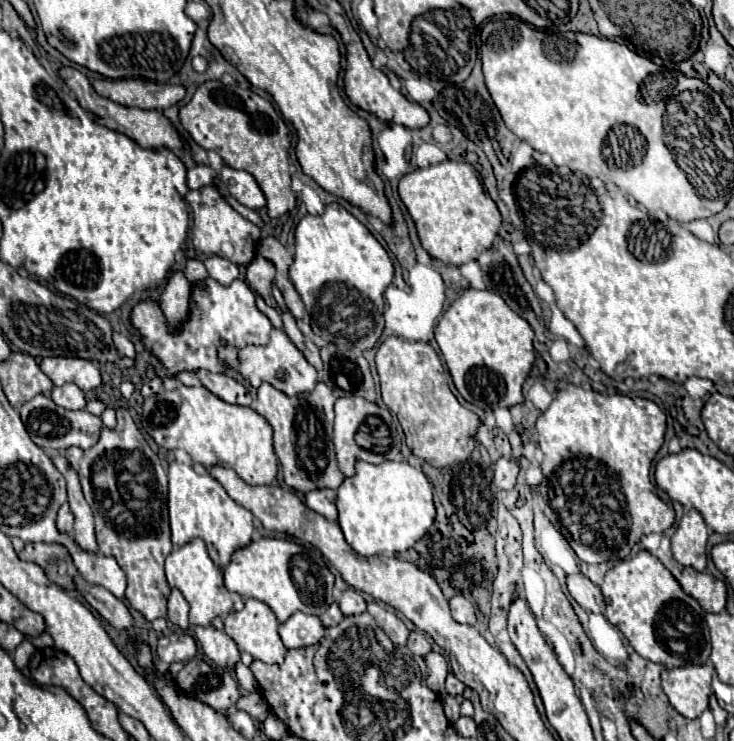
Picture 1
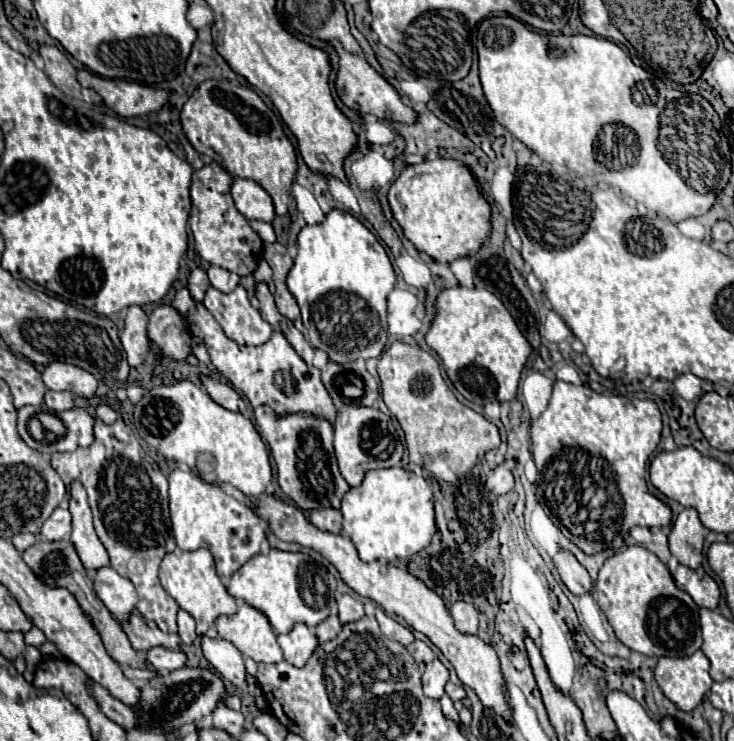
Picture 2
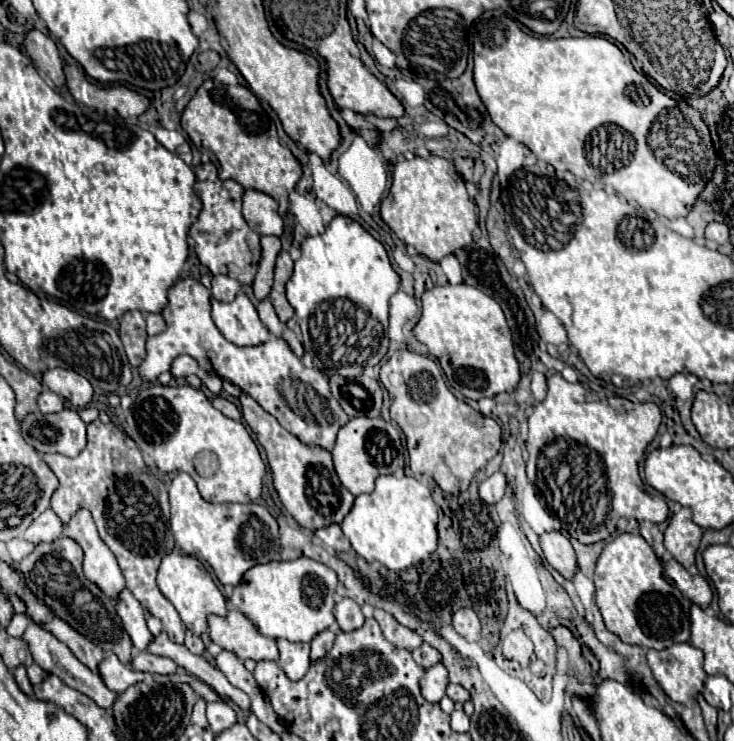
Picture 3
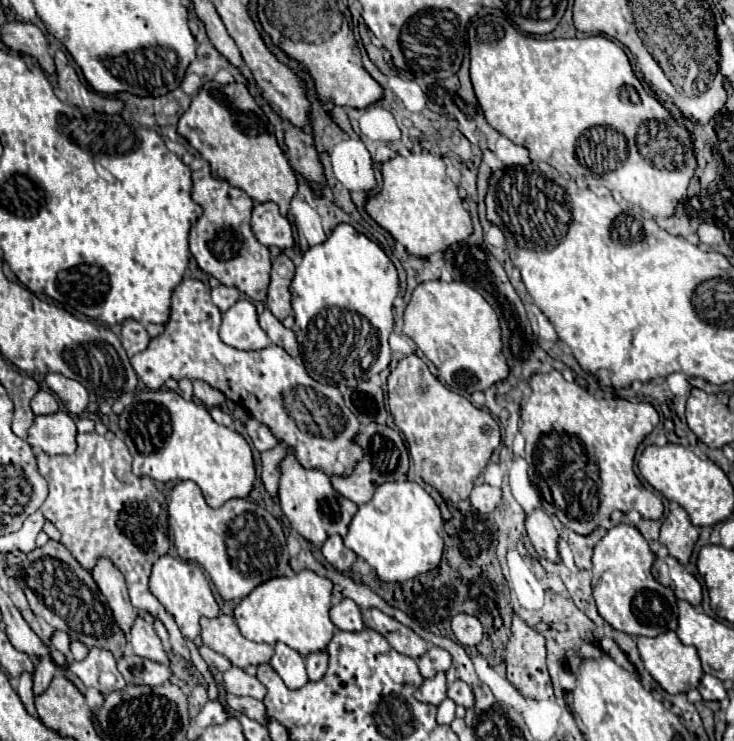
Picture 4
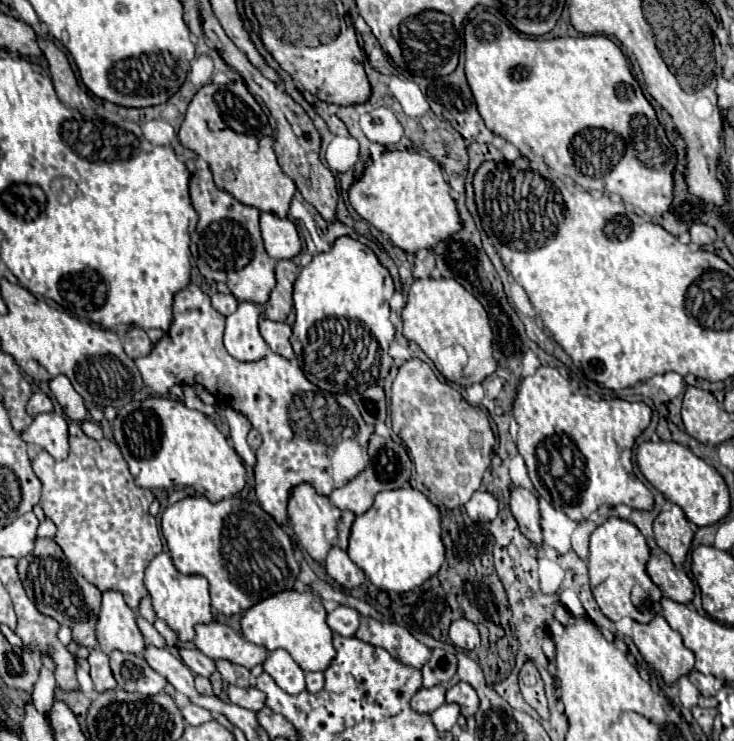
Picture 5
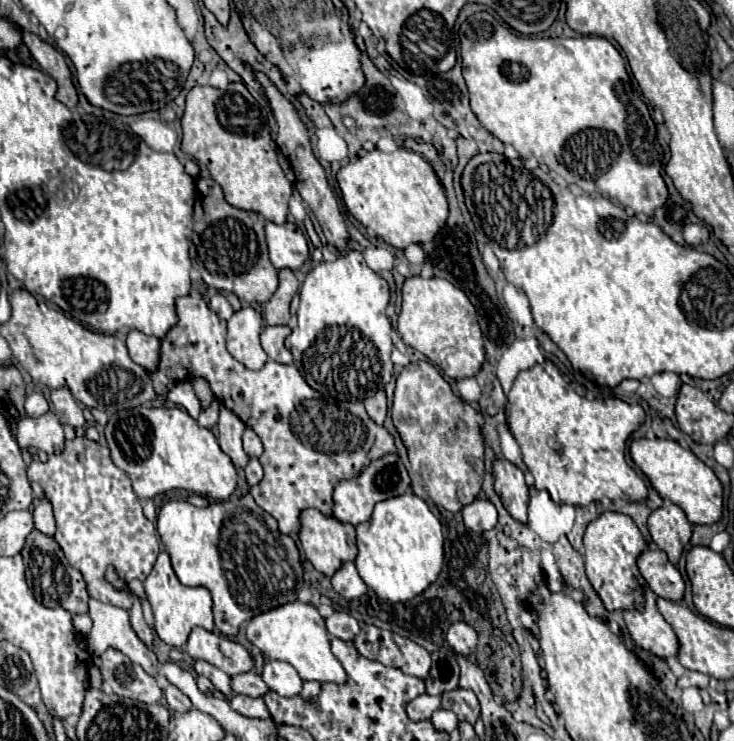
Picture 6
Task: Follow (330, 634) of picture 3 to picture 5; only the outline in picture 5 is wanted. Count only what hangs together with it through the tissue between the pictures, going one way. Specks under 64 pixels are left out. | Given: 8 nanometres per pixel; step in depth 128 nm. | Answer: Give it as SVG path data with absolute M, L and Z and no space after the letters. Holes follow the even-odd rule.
M306 672L306 690L320 692L324 688L324 672Z

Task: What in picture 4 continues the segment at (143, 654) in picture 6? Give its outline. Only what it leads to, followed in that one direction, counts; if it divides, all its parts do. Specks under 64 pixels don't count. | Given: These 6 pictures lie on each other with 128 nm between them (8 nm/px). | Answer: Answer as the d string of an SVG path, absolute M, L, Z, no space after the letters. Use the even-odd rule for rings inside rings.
M98 558L92 568L92 576L94 576L100 592L106 596L116 622L120 624L120 628L124 632L128 632L136 618L136 612L128 598L124 574L108 558Z

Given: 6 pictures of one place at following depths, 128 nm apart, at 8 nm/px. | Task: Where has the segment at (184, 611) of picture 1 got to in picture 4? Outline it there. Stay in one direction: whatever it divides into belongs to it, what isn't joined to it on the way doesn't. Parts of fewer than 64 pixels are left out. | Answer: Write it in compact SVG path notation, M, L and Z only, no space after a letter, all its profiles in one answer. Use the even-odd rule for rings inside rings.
M198 646L198 652L200 652L200 656L206 660L206 664L210 664L210 666L216 666L220 672L224 672L224 670L228 670L230 668L230 660L228 658L224 658L222 654L216 654L214 650L210 650L208 646Z

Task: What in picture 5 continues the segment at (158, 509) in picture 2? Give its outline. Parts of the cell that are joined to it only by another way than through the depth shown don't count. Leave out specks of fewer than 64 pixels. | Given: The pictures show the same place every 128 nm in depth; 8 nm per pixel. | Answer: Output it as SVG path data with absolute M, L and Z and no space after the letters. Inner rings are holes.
M88 436L70 438L70 454L66 460L56 462L48 452L40 452L32 460L32 468L42 482L40 506L44 514L56 524L56 544L66 554L68 562L98 590L120 590L130 608L138 608L140 600L148 594L144 586L146 566L162 552L162 536L156 518L148 512L154 494L150 488L140 488L128 472L128 464L112 440L92 440ZM178 648L178 654L180 654L180 658L182 658L182 662L192 670L192 672L196 672L196 674L200 674L200 676L210 676L214 670L216 670L216 666L214 666L214 662L208 658L208 656L204 656L200 650L190 650L190 648Z

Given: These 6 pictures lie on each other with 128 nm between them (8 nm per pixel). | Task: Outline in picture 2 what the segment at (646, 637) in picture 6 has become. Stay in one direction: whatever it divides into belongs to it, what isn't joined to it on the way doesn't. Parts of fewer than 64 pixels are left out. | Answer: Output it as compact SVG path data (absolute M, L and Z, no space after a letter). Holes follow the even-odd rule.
M702 652L676 660L660 658L654 674L664 696L682 712L692 712L714 684L710 678L710 660Z

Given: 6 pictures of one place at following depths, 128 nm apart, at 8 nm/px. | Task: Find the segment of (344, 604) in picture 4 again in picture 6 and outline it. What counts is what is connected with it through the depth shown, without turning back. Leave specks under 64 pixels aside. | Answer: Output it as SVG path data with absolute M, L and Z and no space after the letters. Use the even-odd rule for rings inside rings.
M334 612L330 618L326 618L326 628L340 640L352 640L360 630L358 620L348 612Z

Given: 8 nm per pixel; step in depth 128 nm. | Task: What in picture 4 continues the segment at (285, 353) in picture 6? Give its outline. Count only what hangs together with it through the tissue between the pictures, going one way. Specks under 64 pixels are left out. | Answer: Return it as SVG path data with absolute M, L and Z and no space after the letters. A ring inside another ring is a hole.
M268 308L260 314L260 326L264 328L264 332L272 340L272 344L282 346L292 358L300 358L300 348L298 348L294 332L288 330L288 328L284 328L282 322Z

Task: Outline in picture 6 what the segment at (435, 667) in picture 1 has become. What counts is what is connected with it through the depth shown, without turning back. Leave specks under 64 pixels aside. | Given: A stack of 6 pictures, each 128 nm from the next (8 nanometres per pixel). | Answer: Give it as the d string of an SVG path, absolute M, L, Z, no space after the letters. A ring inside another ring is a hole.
M420 694L408 704L406 712L412 720L428 720L432 716L432 712L438 710L438 708L440 708L440 696Z

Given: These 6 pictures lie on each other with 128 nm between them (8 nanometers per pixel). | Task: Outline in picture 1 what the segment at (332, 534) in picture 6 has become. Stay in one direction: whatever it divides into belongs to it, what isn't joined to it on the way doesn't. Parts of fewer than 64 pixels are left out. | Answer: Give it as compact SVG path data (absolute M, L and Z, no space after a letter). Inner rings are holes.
M262 382L256 392L254 408L274 428L274 450L282 464L284 482L298 492L308 492L312 488L336 490L344 480L344 474L338 470L332 444L334 402L336 396L324 382L316 382L312 392L304 392L298 396L286 396L268 382Z

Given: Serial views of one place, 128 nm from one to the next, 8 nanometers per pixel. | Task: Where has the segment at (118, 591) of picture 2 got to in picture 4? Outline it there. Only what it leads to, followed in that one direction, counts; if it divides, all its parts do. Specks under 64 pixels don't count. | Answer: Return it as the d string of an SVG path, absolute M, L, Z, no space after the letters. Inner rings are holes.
M136 616L134 624L132 624L130 632L128 632L128 642L132 644L134 654L168 664L168 654L162 650L158 634L154 632L152 624L148 624L144 618Z

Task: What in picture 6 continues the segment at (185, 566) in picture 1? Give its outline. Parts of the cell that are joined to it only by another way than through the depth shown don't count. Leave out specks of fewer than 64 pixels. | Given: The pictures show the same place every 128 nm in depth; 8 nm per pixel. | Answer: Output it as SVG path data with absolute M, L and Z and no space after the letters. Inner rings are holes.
M166 552L158 554L158 560L150 572L150 576L144 580L146 596L154 612L154 624L156 624L156 634L160 640L164 640L170 646L182 648L190 636L190 630L194 626L202 626L206 630L214 630L214 620L212 620L212 598L208 588L204 586L184 586L172 566L170 566L170 556Z

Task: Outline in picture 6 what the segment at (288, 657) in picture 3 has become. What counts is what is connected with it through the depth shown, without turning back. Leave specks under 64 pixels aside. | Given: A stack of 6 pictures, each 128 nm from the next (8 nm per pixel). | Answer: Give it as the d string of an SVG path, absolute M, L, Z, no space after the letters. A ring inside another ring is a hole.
M268 660L262 678L268 688L278 692L280 696L296 696L302 690L302 678L298 676L296 668L292 668L292 664L284 660Z

